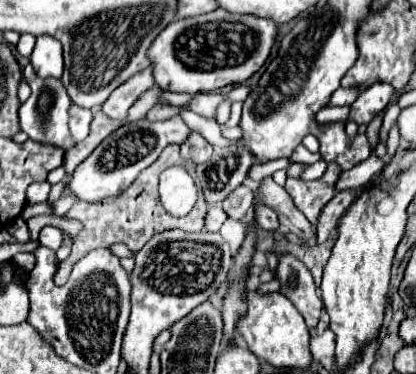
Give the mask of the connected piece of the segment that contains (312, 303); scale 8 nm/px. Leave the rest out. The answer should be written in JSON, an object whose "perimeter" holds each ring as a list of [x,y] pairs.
{"perimeter":[[[291,254],[281,255],[275,278],[281,284],[279,294],[287,296],[295,304],[305,318],[307,328],[315,328],[321,314],[321,298],[317,296],[317,286],[307,266]]]}

